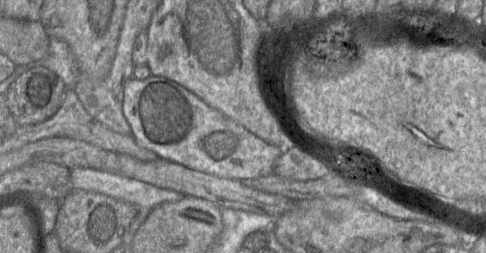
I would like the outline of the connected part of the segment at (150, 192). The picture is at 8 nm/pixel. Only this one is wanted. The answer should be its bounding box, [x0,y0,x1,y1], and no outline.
[70,166,184,210]

